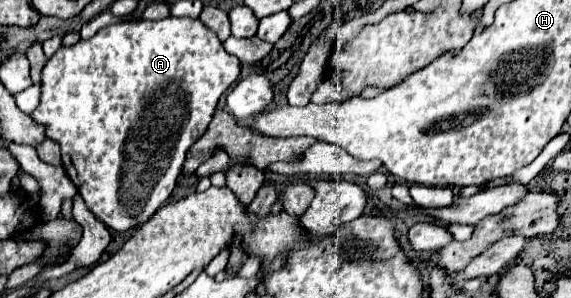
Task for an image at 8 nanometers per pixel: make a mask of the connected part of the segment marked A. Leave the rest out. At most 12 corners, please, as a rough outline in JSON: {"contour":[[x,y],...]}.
{"contour":[[199,19],[59,47],[31,113],[119,233],[169,199],[239,59]]}

